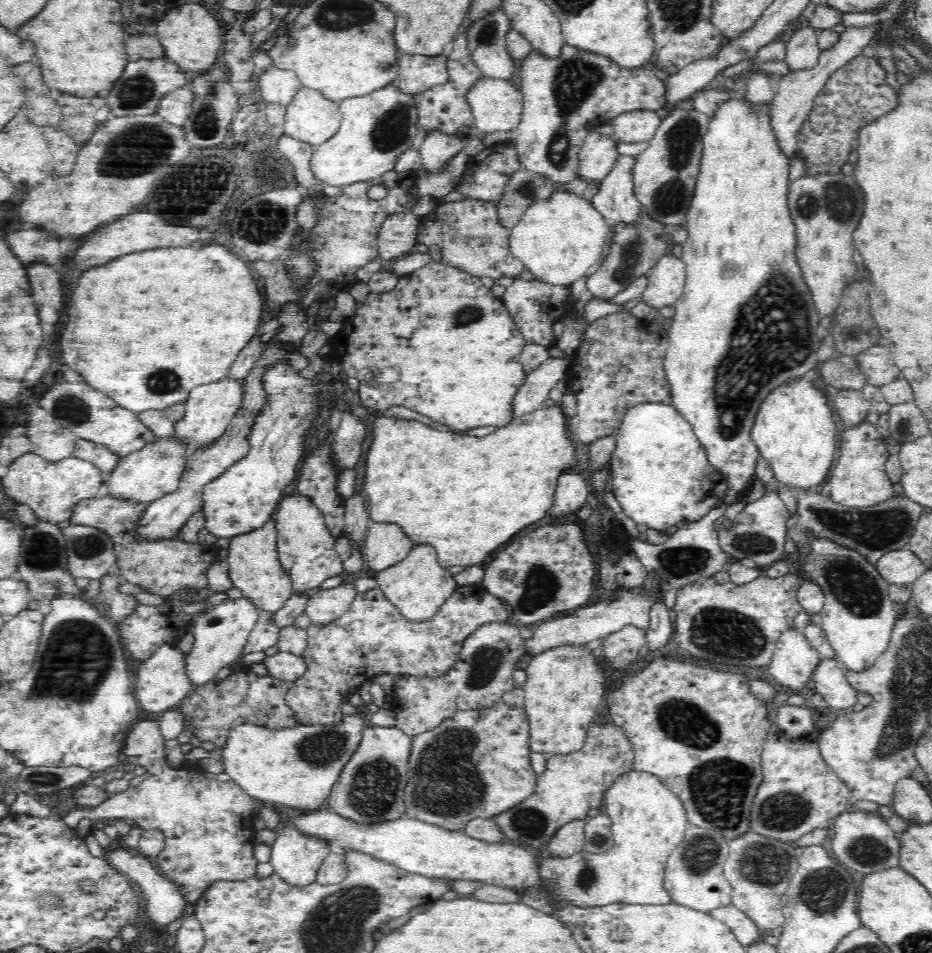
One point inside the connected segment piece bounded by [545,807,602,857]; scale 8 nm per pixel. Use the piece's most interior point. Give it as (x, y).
(568, 839)

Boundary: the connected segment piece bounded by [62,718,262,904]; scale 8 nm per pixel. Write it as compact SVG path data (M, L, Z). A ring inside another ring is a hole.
M144 718L129 727L119 752L130 764L142 766L148 778L128 790L109 793L96 806L70 811L62 818L66 825L77 830L83 819L125 819L134 820L140 828L161 832L162 850L151 860L189 904L200 898L208 883L253 877L259 863L253 849L256 844L253 820L262 803L226 776L208 778L188 762L177 767L170 764L156 720Z

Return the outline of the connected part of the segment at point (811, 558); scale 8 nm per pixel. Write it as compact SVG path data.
M814 538L810 542L810 547L812 547L812 552L805 556L805 560L802 560L800 566L808 578L816 581L824 594L824 603L816 612L815 621L821 626L824 636L833 650L834 658L841 667L846 672L862 672L864 669L870 668L886 648L893 630L894 619L898 614L894 608L895 602L888 597L889 583L875 571L873 564L864 560L859 552L838 546L823 538Z

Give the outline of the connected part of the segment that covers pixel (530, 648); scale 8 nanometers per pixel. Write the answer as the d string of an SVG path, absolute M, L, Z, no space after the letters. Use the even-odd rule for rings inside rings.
M622 592L613 601L602 601L595 605L578 607L573 616L557 617L540 622L532 634L523 640L522 648L524 654L540 654L551 646L570 643L574 645L586 645L588 642L608 636L610 633L620 630L625 624L632 624L640 629L649 627L649 606L654 604L652 594L632 594Z

